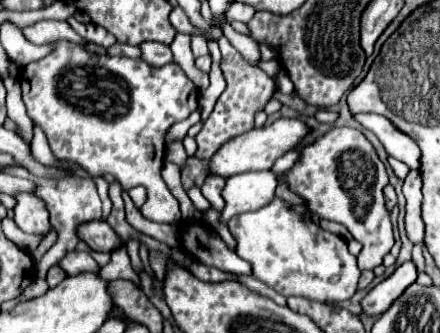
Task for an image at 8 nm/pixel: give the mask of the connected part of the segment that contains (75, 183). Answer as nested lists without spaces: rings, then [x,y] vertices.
[[[22,169],[18,175],[30,179],[36,187],[32,193],[36,193],[36,197],[40,197],[48,209],[48,217],[50,217],[50,223],[52,227],[56,229],[58,233],[58,239],[56,243],[48,249],[48,253],[42,257],[40,263],[36,263],[36,275],[38,277],[46,277],[48,269],[52,265],[56,265],[66,253],[74,251],[74,247],[78,245],[80,237],[76,233],[78,225],[82,223],[88,223],[88,221],[96,221],[96,219],[102,219],[102,201],[96,193],[96,183],[88,177],[78,177],[78,175],[68,175],[68,177],[60,177],[60,179],[52,179],[52,177],[32,177],[30,173],[26,173],[26,169]]]

